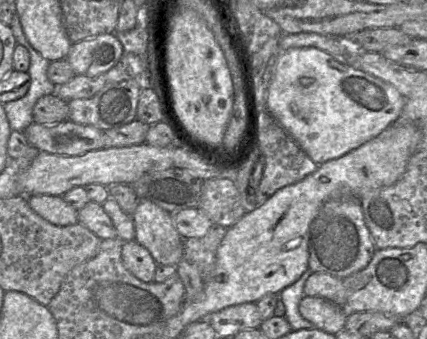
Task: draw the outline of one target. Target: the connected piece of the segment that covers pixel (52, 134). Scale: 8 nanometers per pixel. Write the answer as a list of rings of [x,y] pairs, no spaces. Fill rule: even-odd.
[[[67,120],[52,125],[32,122],[23,133],[40,152],[79,156],[103,148],[103,131],[92,125]]]

